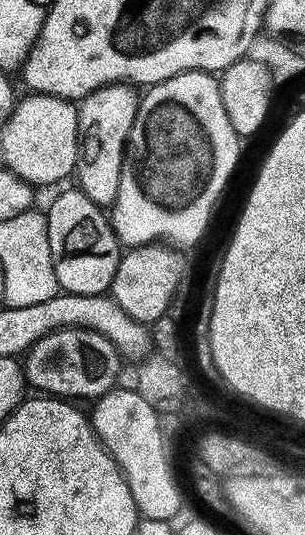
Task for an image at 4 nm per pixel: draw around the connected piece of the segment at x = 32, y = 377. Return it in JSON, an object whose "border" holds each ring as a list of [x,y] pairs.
{"border":[[[68,327],[66,331],[54,331],[46,340],[38,344],[37,351],[31,353],[23,363],[23,373],[28,384],[36,392],[51,397],[62,397],[67,401],[89,399],[95,401],[99,396],[115,387],[115,378],[121,366],[121,356],[115,346],[95,331],[85,331],[82,327]]]}

